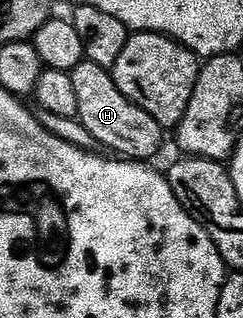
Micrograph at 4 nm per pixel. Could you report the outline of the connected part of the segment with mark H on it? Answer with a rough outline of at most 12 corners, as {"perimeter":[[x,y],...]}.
{"perimeter":[[105,67],[70,70],[79,122],[104,150],[150,162],[164,126]]}

